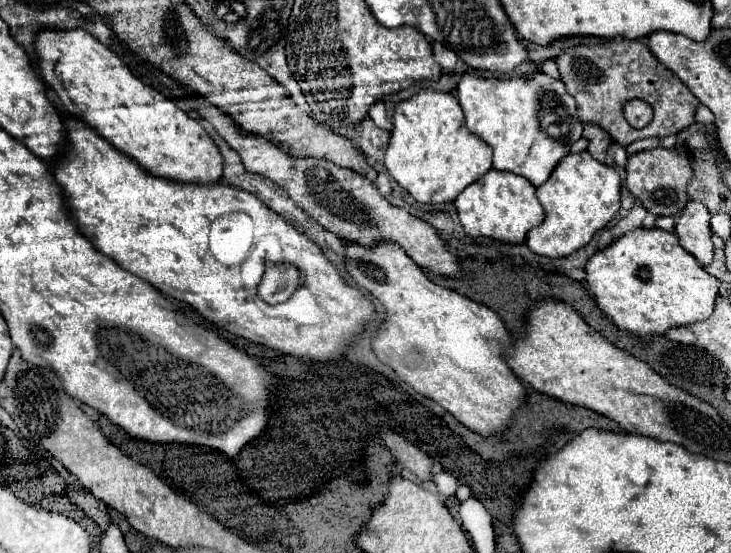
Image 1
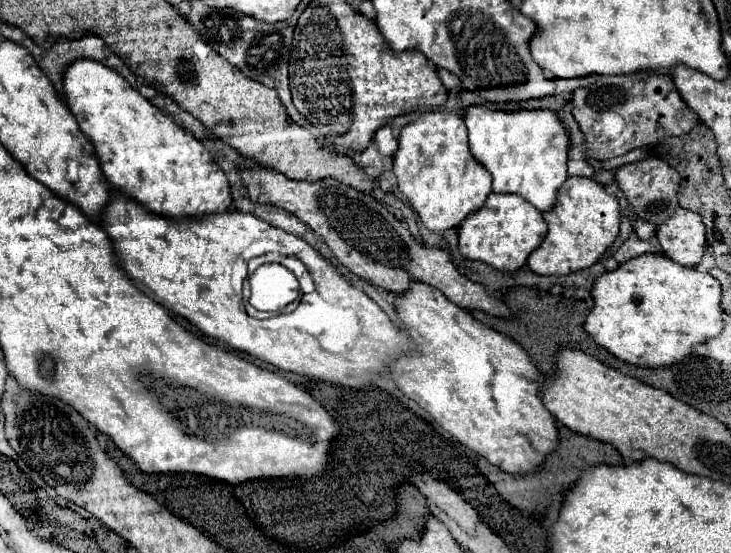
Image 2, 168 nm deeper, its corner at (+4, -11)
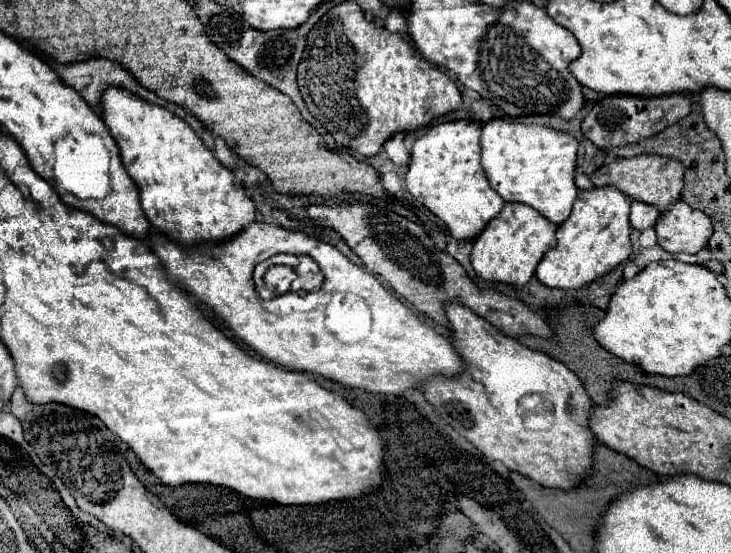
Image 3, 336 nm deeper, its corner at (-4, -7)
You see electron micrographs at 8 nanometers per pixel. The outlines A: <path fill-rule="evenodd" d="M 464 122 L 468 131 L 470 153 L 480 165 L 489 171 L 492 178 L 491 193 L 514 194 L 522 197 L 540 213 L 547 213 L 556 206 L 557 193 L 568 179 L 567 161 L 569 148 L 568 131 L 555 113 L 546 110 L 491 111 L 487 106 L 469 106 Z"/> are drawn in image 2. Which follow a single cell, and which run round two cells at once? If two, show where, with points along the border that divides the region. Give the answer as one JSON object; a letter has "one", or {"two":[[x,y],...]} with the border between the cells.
{"A":"one"}

